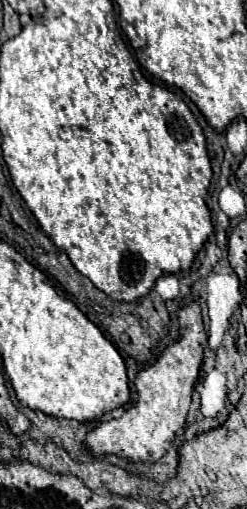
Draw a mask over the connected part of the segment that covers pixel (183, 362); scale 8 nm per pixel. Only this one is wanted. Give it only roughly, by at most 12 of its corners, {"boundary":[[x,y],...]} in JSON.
{"boundary":[[199,300],[137,372],[137,402],[87,434],[95,456],[159,460],[207,354]]}

